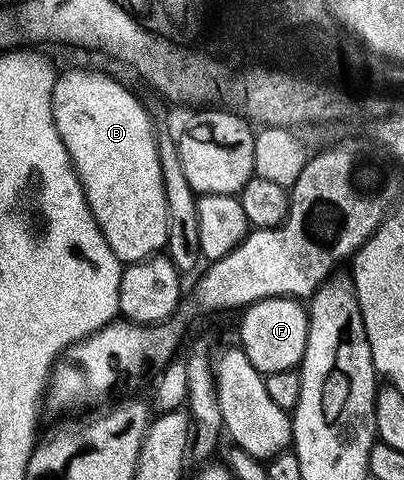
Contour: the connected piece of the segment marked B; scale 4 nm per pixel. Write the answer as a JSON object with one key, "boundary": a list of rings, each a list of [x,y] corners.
{"boundary":[[[67,71],[58,76],[55,80],[55,88],[51,90],[51,112],[53,121],[57,125],[57,133],[65,145],[65,149],[71,158],[71,164],[75,166],[75,172],[79,178],[79,184],[83,187],[83,192],[87,198],[89,209],[105,237],[109,241],[109,249],[119,259],[120,263],[126,265],[136,263],[142,259],[148,259],[150,255],[162,252],[167,246],[166,235],[166,201],[165,201],[165,181],[162,180],[161,161],[158,159],[158,147],[155,144],[156,128],[151,127],[151,119],[147,116],[145,108],[139,104],[139,99],[120,80],[110,73],[102,75],[99,71]]]}

